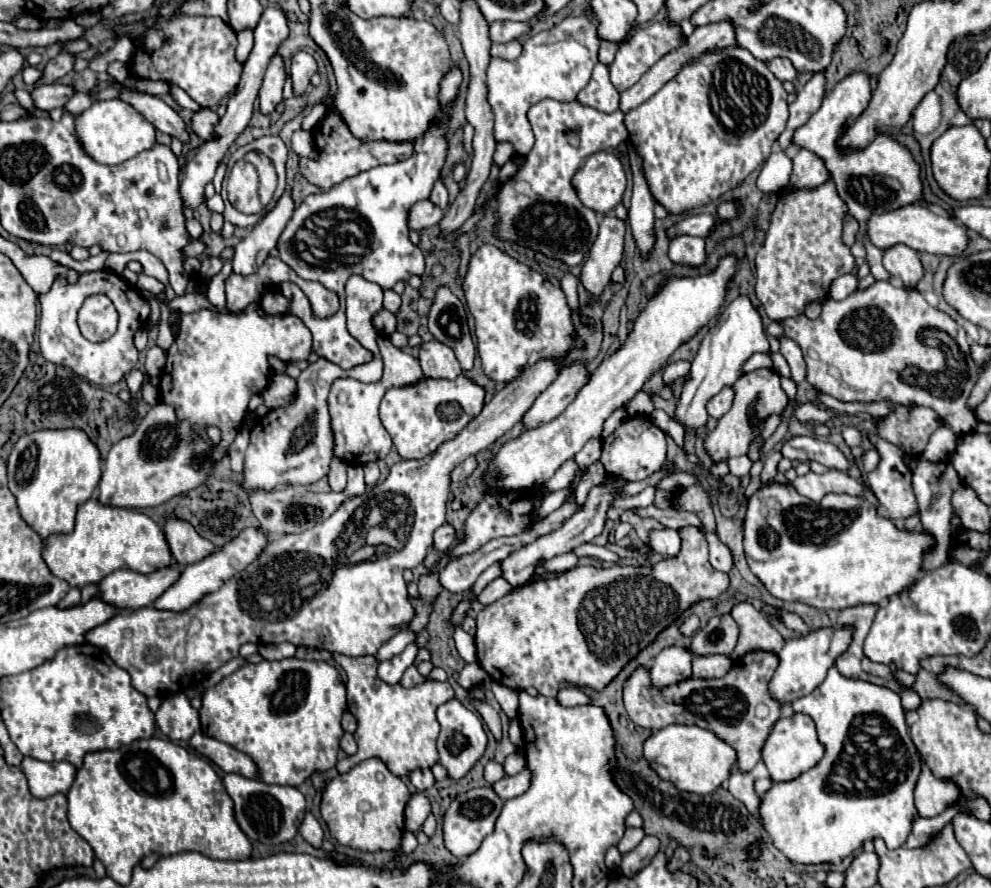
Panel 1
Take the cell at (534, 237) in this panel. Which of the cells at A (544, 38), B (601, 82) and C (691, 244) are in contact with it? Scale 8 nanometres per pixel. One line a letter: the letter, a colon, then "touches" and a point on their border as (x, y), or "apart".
A: touches (529, 121)
B: touches (595, 108)
C: apart

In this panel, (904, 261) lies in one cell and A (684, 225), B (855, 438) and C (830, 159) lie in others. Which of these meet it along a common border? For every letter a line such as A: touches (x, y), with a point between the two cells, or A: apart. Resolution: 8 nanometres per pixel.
A: apart
B: apart
C: apart

